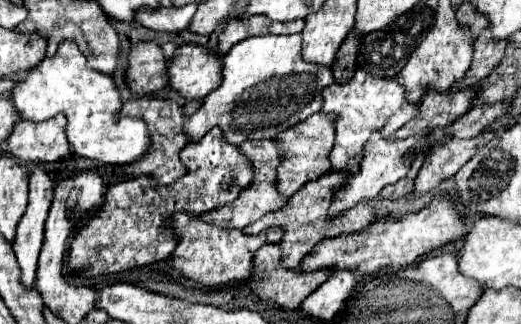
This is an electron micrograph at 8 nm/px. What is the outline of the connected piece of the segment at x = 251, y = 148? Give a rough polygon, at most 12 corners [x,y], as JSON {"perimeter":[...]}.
{"perimeter":[[276,139],[244,141],[254,181],[202,217],[244,229],[286,205],[276,189]]}

